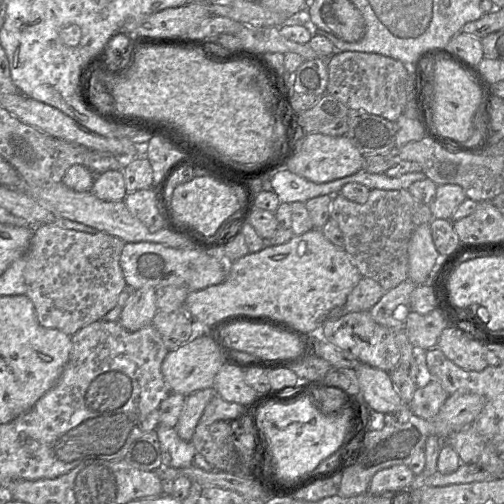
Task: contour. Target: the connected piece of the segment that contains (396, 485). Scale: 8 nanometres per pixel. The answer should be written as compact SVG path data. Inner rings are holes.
M394 465L378 471L368 487L373 495L393 494L408 488L415 480L415 475L407 465Z

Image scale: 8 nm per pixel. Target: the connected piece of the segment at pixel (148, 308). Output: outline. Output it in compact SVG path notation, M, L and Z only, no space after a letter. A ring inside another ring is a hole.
M140 288L129 298L118 321L129 332L135 332L151 325L157 312L156 288Z

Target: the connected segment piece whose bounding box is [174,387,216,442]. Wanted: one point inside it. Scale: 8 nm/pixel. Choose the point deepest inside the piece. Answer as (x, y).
(195, 403)

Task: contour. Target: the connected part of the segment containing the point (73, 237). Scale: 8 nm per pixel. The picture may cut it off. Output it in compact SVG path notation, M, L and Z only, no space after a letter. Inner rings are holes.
M55 223L35 226L33 229L29 248L24 255L25 295L32 301L41 326L73 336L81 328L101 320L117 305L119 294L127 285L120 266L120 256L126 243L105 232L89 234L65 229Z

